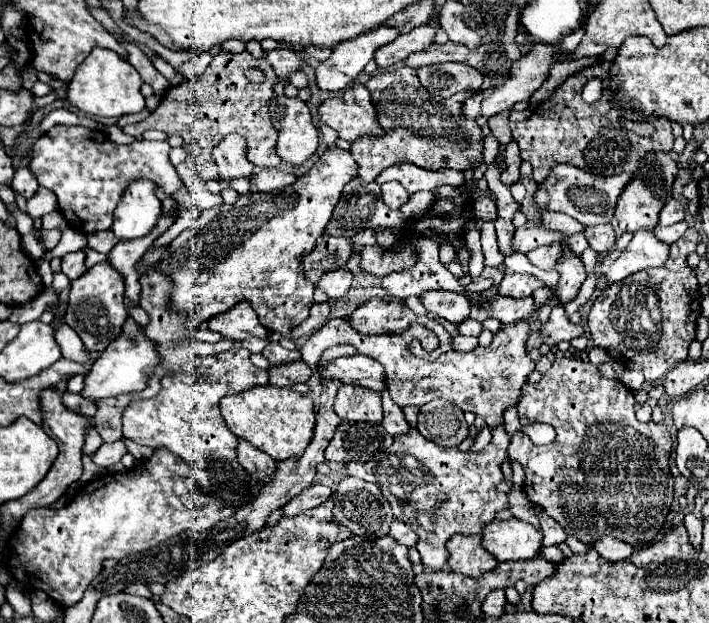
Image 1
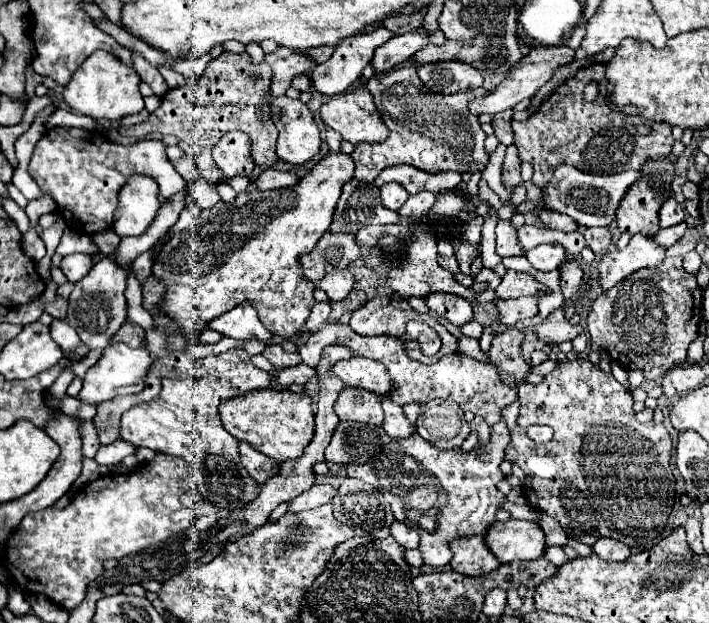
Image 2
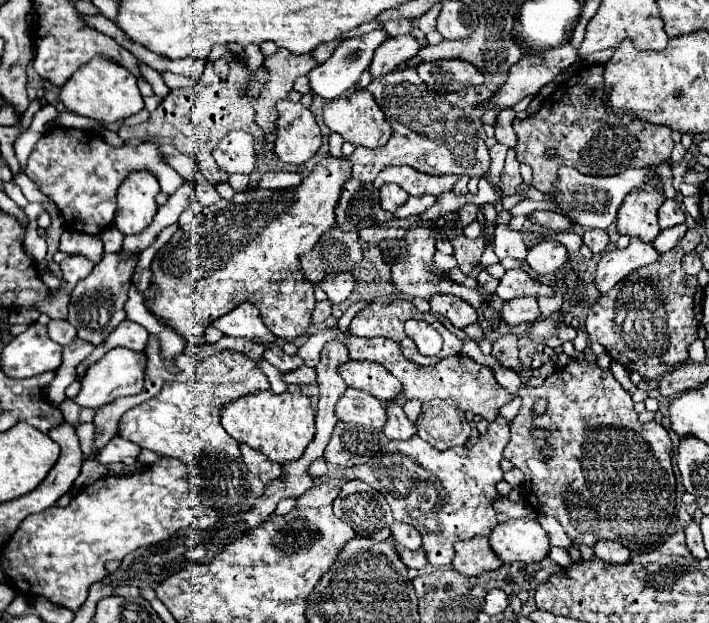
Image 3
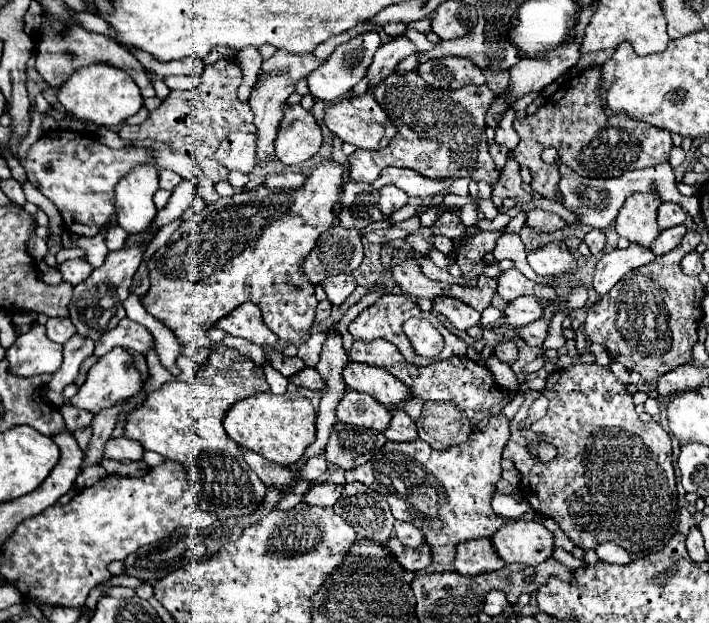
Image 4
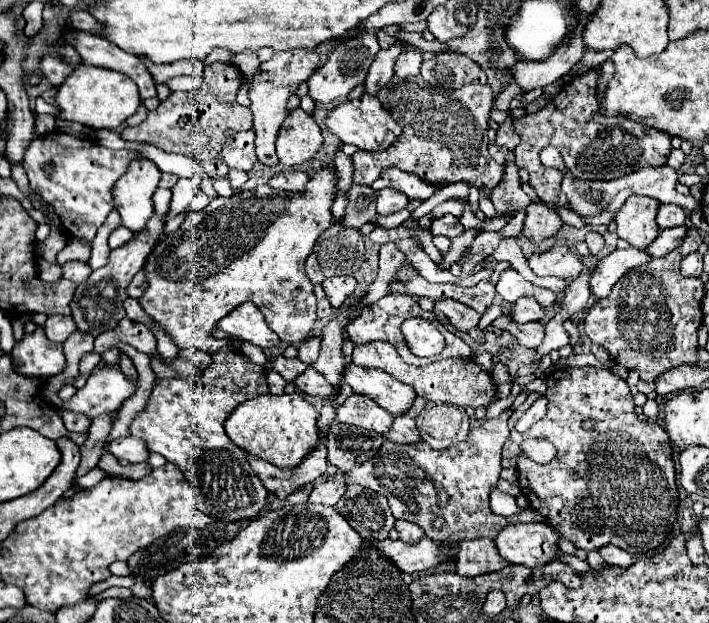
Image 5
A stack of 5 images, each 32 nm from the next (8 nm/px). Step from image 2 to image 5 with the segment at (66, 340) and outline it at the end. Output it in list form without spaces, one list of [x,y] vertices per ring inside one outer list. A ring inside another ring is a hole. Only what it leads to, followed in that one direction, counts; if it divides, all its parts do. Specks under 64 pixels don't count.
[[[50,316],[44,324],[44,330],[52,342],[62,344],[76,330],[76,326],[74,326],[74,320],[70,316]]]

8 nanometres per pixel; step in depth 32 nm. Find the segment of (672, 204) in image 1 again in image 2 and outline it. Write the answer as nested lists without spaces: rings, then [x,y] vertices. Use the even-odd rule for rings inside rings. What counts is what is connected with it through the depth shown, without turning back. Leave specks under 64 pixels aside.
[[[674,198],[666,200],[660,210],[660,226],[668,228],[668,226],[674,226],[680,222],[684,222],[684,208]]]

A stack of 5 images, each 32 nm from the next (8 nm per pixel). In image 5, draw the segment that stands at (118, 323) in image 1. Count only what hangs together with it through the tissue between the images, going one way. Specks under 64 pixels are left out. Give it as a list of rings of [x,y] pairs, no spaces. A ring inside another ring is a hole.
[[[158,188],[152,200],[154,200],[154,210],[156,212],[154,212],[154,218],[146,224],[146,230],[134,234],[134,238],[130,242],[126,242],[124,246],[112,250],[110,256],[108,256],[108,264],[102,266],[100,270],[94,270],[88,280],[84,280],[80,286],[76,286],[70,308],[72,308],[72,318],[74,318],[80,332],[88,332],[92,336],[98,336],[104,330],[108,330],[112,324],[116,326],[118,318],[122,320],[126,316],[124,306],[122,306],[122,302],[128,298],[126,286],[132,282],[134,274],[144,266],[146,256],[150,254],[150,250],[154,248],[158,236],[162,234],[162,228],[164,228],[162,218],[164,218],[164,214],[168,210],[168,204],[170,204],[170,190]]]

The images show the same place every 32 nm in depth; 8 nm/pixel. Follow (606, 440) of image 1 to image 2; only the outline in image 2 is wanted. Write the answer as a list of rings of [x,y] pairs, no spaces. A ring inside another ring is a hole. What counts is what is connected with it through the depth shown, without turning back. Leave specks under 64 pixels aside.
[[[576,358],[576,360],[566,360],[566,362],[556,362],[554,370],[550,374],[544,376],[544,380],[540,384],[528,384],[524,382],[520,388],[518,388],[518,398],[520,398],[520,414],[518,414],[518,426],[516,430],[512,430],[512,440],[506,448],[506,460],[518,464],[524,474],[526,474],[526,480],[522,484],[522,490],[528,498],[528,502],[550,514],[554,520],[560,522],[560,526],[564,528],[564,532],[572,538],[576,538],[578,542],[582,544],[588,544],[592,546],[600,536],[610,536],[614,540],[620,540],[624,542],[626,546],[634,548],[634,550],[644,550],[644,548],[650,548],[654,544],[658,544],[658,540],[662,538],[662,532],[664,532],[664,526],[668,522],[668,516],[672,512],[672,504],[674,504],[674,474],[670,470],[670,454],[672,454],[672,440],[670,440],[670,434],[666,432],[664,424],[640,424],[634,416],[634,400],[632,400],[632,394],[628,388],[624,388],[612,374],[604,374],[596,364],[592,364],[590,360],[584,360],[584,358]],[[528,424],[548,424],[554,428],[554,440],[550,440],[548,444],[534,444],[528,436],[526,436],[526,426]]]

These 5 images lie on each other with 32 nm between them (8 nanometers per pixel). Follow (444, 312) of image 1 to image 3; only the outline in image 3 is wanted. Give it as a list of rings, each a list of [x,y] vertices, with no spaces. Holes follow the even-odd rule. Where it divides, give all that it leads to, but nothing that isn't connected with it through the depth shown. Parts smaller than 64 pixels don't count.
[[[434,294],[430,300],[430,310],[434,314],[446,316],[456,328],[464,328],[472,322],[476,322],[478,314],[476,310],[462,298],[454,298],[450,294]]]

